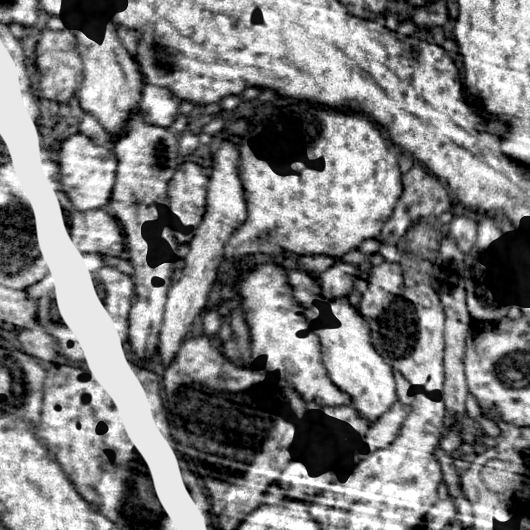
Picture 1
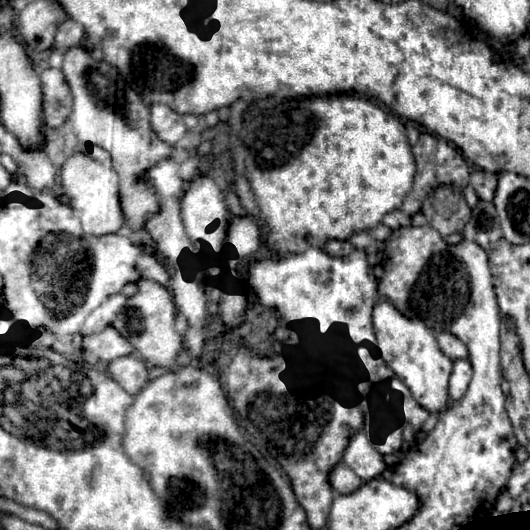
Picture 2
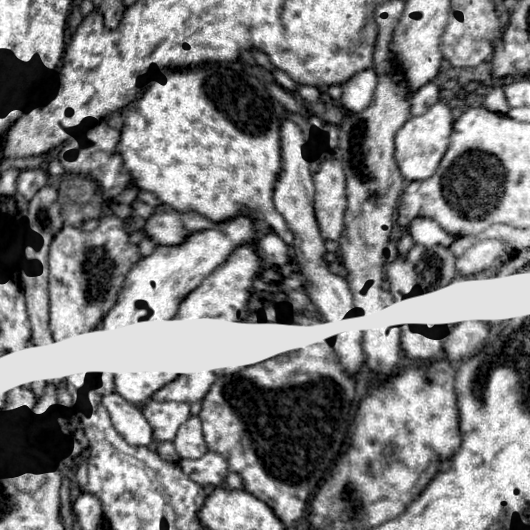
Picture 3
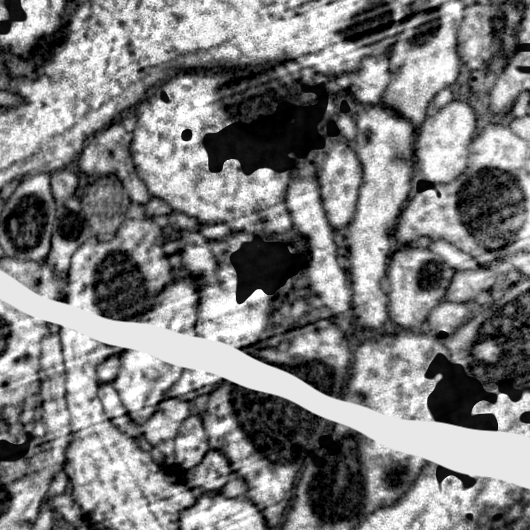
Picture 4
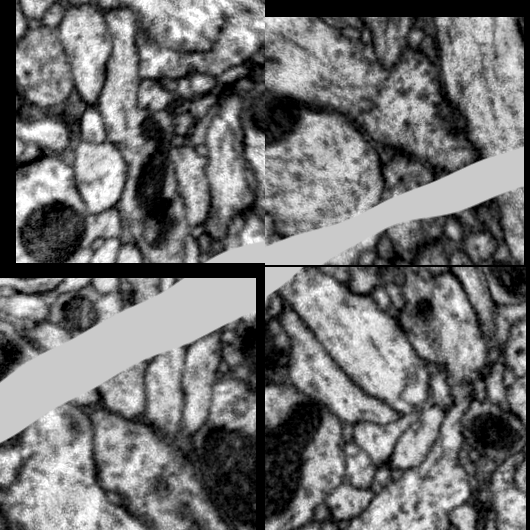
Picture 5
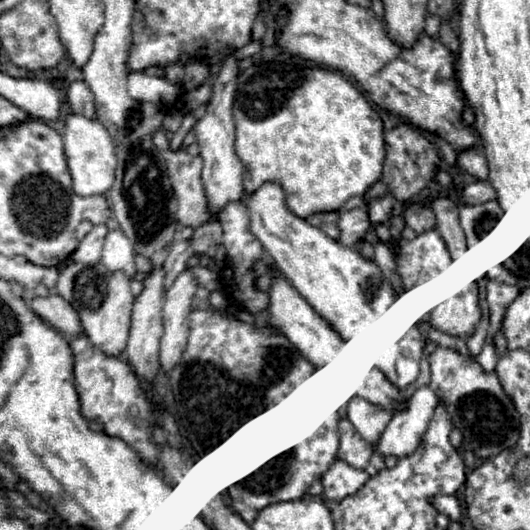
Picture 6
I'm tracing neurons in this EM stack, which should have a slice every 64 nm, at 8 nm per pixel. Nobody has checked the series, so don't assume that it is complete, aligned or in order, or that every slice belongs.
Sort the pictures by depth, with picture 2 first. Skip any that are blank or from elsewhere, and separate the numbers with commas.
2, 4, 1, 3, 5, 6

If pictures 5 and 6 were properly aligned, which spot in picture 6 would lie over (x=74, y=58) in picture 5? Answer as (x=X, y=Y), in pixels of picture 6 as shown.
(x=65, y=28)

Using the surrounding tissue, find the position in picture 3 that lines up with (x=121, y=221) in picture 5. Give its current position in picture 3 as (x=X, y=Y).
(x=403, y=202)

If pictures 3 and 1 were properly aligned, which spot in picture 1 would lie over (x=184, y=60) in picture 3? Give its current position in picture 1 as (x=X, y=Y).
(x=342, y=101)

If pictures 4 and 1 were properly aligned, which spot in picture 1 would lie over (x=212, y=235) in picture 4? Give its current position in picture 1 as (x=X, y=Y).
(x=315, y=267)

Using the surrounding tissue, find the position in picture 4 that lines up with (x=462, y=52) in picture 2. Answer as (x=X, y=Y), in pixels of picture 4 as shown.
(x=68, y=43)

